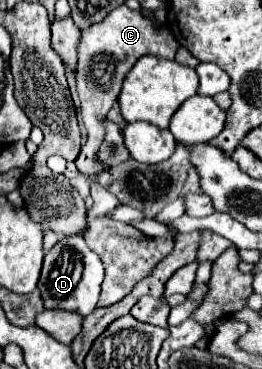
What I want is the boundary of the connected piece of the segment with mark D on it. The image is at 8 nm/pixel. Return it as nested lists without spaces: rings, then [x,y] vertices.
[[[64,237],[44,257],[38,289],[46,309],[64,309],[86,317],[96,309],[102,279],[104,279],[104,265],[100,257],[86,245],[86,241],[82,237]]]

